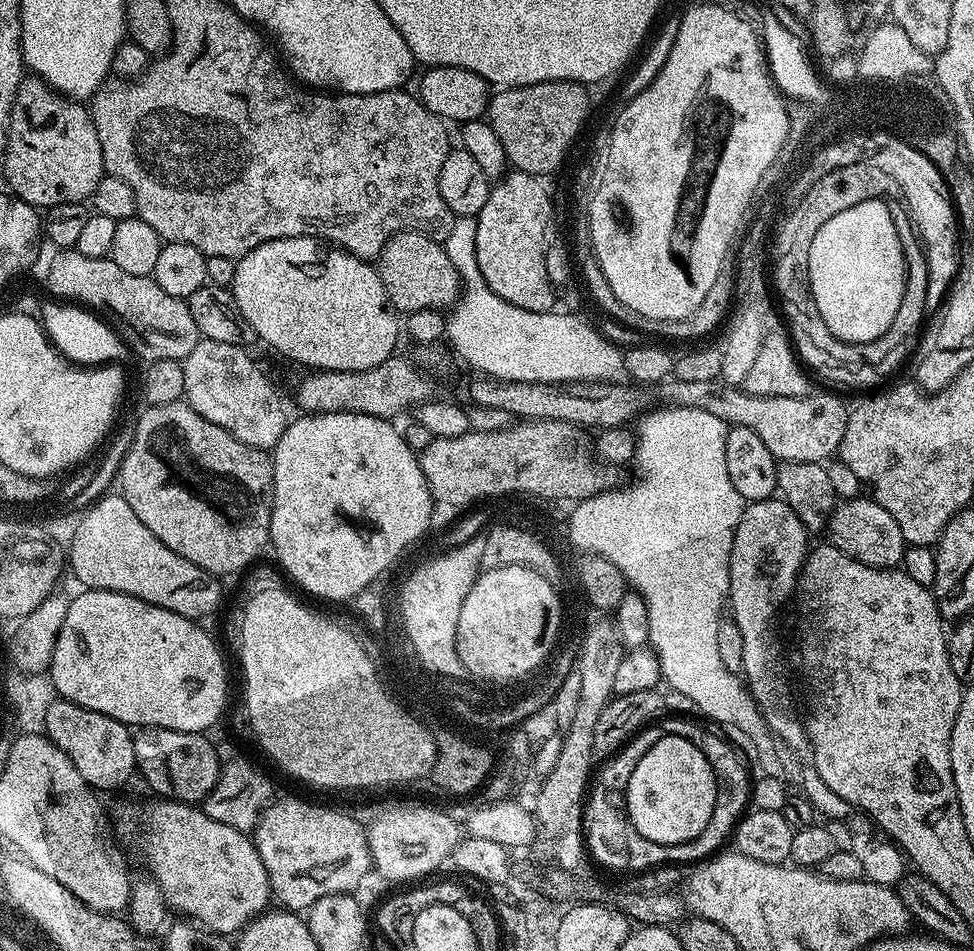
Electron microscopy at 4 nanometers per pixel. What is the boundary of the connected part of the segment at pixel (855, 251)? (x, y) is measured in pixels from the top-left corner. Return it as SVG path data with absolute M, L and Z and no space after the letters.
M877 198L858 202L858 206L850 206L850 210L834 214L834 218L830 218L822 230L814 234L814 240L807 242L806 247L811 303L816 304L815 315L828 328L828 336L837 336L840 342L858 344L873 340L877 333L885 334L902 302L905 272L903 250L889 205Z

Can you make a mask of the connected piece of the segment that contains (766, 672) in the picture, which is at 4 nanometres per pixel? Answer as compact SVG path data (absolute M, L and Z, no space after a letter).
M784 499L751 501L745 507L734 534L727 599L730 612L732 608L731 623L742 630L743 675L757 711L763 714L768 728L782 744L784 742L794 753L804 755L811 751L808 731L803 719L798 719L794 696L782 668L780 642L768 635L780 607L793 599L800 571L804 569L804 559L810 551L808 539L808 529Z

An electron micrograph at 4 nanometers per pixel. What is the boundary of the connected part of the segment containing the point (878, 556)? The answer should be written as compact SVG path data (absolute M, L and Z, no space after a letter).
M857 498L843 501L832 513L826 529L827 539L832 545L853 556L858 562L875 568L896 568L904 559L905 542L902 530L898 530L898 522L890 518L890 513L882 510L882 506L874 498Z

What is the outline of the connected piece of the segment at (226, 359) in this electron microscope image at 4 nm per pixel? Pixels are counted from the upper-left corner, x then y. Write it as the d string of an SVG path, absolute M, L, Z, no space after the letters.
M202 338L182 361L184 400L202 418L222 426L240 442L272 450L287 428L288 417L273 384L249 354L245 348Z

